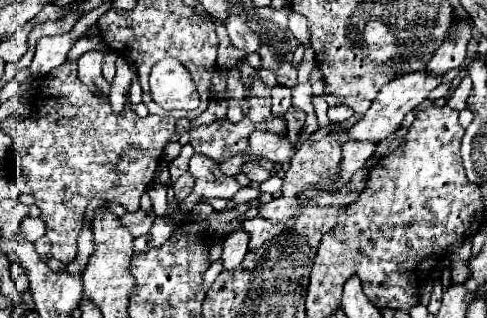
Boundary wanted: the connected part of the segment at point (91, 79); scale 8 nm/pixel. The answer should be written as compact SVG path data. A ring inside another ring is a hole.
M88 51L78 59L78 77L84 85L88 85L96 95L108 97L110 83L102 77L102 61L104 51Z

